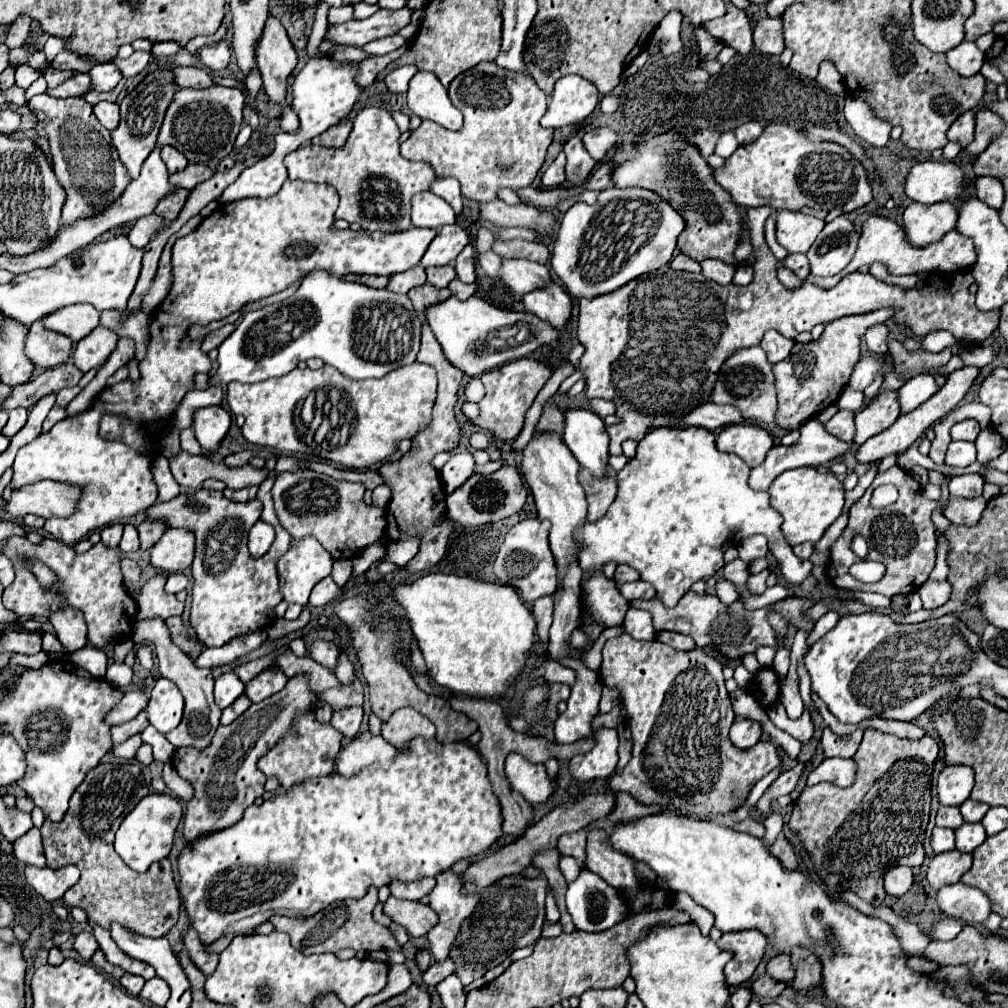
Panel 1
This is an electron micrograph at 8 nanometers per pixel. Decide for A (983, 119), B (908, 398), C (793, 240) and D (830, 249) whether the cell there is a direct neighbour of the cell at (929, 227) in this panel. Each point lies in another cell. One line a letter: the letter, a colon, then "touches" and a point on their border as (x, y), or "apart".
A: apart
B: apart
C: apart
D: apart

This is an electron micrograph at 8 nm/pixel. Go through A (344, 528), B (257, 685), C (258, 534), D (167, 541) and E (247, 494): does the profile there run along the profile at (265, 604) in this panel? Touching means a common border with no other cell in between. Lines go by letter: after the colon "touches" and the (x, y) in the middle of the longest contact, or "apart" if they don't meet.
A: touches (275, 511)
B: apart
C: touches (271, 543)
D: touches (192, 539)
E: touches (241, 501)

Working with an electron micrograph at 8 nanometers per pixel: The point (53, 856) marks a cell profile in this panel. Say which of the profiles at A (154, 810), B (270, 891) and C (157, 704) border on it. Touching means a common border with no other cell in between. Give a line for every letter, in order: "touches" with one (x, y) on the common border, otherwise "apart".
A: touches (119, 854)
B: touches (180, 897)
C: apart

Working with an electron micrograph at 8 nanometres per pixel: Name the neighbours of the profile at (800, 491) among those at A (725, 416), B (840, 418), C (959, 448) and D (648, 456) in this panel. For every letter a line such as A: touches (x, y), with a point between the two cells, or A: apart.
A: apart
B: apart
C: apart
D: touches (781, 516)

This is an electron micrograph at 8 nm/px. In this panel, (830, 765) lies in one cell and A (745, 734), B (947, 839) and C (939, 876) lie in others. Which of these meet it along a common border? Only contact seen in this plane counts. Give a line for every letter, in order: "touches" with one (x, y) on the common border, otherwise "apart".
A: apart
B: apart
C: apart

